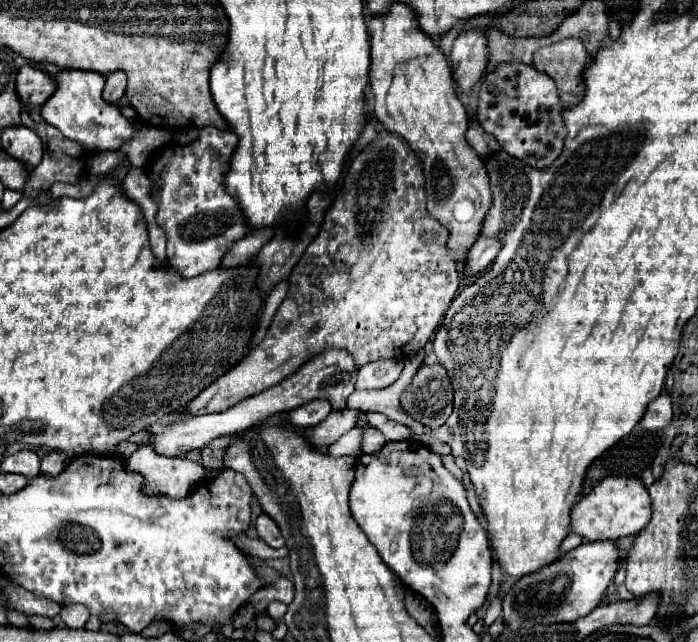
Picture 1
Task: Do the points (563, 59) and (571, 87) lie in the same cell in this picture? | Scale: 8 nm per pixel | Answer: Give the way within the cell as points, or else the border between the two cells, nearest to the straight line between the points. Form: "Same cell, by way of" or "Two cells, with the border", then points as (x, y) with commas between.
Same cell, by way of (571, 73)

